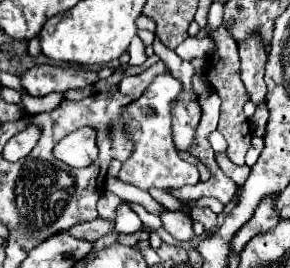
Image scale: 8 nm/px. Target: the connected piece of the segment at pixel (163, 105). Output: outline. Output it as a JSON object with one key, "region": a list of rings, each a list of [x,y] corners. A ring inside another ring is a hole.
{"region":[[[168,72],[158,74],[150,88],[146,88],[146,92],[134,100],[134,104],[130,104],[130,108],[126,108],[126,116],[122,118],[122,122],[126,124],[126,130],[132,134],[134,140],[134,152],[132,156],[122,164],[122,170],[118,174],[120,180],[134,184],[142,190],[148,190],[152,186],[166,190],[166,188],[182,188],[186,184],[198,184],[200,174],[198,168],[184,162],[178,152],[176,146],[172,142],[172,130],[170,130],[170,106],[176,100],[176,96],[180,94],[182,86],[176,78],[172,78]]]}

